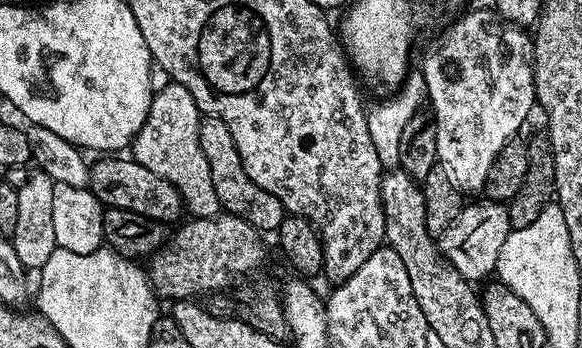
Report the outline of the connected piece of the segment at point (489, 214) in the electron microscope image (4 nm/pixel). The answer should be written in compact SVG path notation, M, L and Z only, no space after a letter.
M478 199L475 205L463 204L460 215L444 231L440 239L443 257L449 261L451 267L460 274L465 281L471 283L485 282L486 276L493 274L498 267L500 247L504 247L504 239L510 234L510 210L501 201Z

